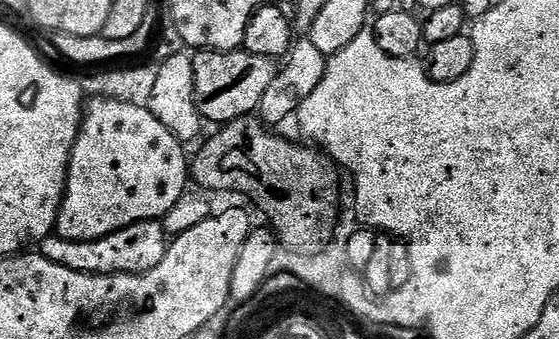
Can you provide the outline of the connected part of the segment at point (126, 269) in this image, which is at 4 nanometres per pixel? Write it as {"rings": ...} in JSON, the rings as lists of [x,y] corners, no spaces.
{"rings":[[[163,221],[139,222],[130,224],[130,228],[122,228],[110,236],[102,236],[98,240],[66,240],[59,236],[43,238],[38,244],[39,253],[54,264],[62,264],[62,268],[70,268],[83,274],[145,274],[166,256],[170,245],[170,235],[164,230]]]}

